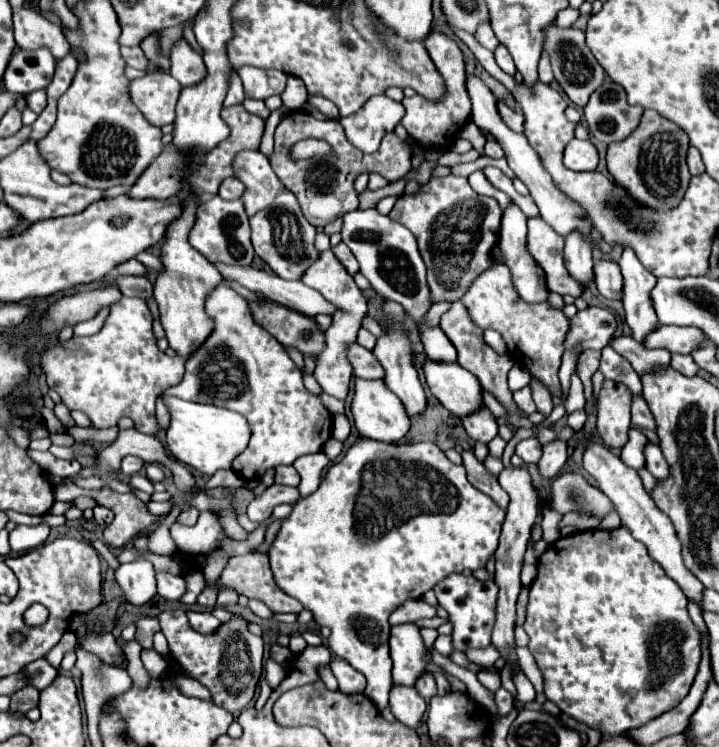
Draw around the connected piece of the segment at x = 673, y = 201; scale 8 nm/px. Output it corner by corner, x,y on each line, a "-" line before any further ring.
645,109
637,129
627,139
609,143
607,169
613,179
629,189
629,193
643,205
649,205
653,209
671,209
681,201
691,179
685,163
687,147
689,139
685,131
681,131
671,121
665,121
659,113

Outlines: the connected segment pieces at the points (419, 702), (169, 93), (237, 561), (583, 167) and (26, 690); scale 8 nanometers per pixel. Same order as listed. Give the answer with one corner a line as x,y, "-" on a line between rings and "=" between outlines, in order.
393,685
389,693
389,709
397,717
397,721
401,721
403,725
411,725
411,729
415,729
421,723
427,703
425,699
421,699
415,687
=
149,73
129,85
131,101
155,127
173,123
179,93
181,85
169,73
=
263,553
231,557
219,583
247,597
261,599
273,613
299,613
303,609
299,601
277,589
269,569
269,557
=
571,139
565,147
565,167
571,171
595,171
599,163
599,155
595,145
587,139
=
23,687
11,695
11,709
21,713
27,713
29,709
37,707
37,703
39,703
39,691
35,687

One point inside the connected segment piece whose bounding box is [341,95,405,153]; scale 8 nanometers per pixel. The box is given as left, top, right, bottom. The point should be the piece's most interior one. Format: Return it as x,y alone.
379,115

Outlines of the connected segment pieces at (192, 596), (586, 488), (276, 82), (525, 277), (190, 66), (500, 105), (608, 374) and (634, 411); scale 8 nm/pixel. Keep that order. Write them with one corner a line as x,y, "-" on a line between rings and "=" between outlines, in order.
193,569
185,575
185,581
187,581
187,593
185,597
181,599
181,603
187,603
187,605
193,605
199,597
199,593
205,589
205,579
203,579
203,571
201,569
=
567,471
561,473
551,481
551,509
565,515
571,511
577,511
581,515
591,517
607,517
613,509
613,503
601,489
593,487
581,473
=
257,67
239,69
239,75
247,99
267,99
271,95
281,95
287,81
287,75
283,71
265,71
=
509,205
503,211
503,221
501,221
501,239
499,239
499,249
503,253
503,263
511,269
513,275
513,285
519,293
519,297
527,303
535,301
545,301
547,297
547,285
545,285
545,273
541,273
539,265
533,261
529,249
527,249
527,217
517,205
=
181,39
175,45
175,49
171,49
171,69
169,69
169,73
183,87
191,87
191,85
201,83
207,75
205,69
207,67
203,63
203,57
199,53
195,53
185,39
=
497,101
497,111
499,111
501,119
505,121
505,125
507,125
509,129
513,129
513,131
523,131
523,115
521,115
521,113
509,109
503,101
=
605,347
601,351
601,365
599,371
605,375
605,379
625,383
633,395
642,394
642,383
639,379
633,379
633,367
625,357
621,357
613,347
=
635,397
633,399
633,407
631,407
631,423
643,429
651,429
657,431
657,423
653,419
653,413
649,411
647,403
643,397

